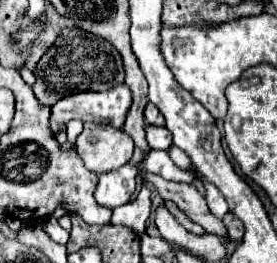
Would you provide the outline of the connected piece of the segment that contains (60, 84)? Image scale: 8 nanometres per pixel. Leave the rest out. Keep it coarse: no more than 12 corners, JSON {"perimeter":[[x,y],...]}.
{"perimeter":[[65,27],[35,67],[35,97],[123,83],[117,49]]}

